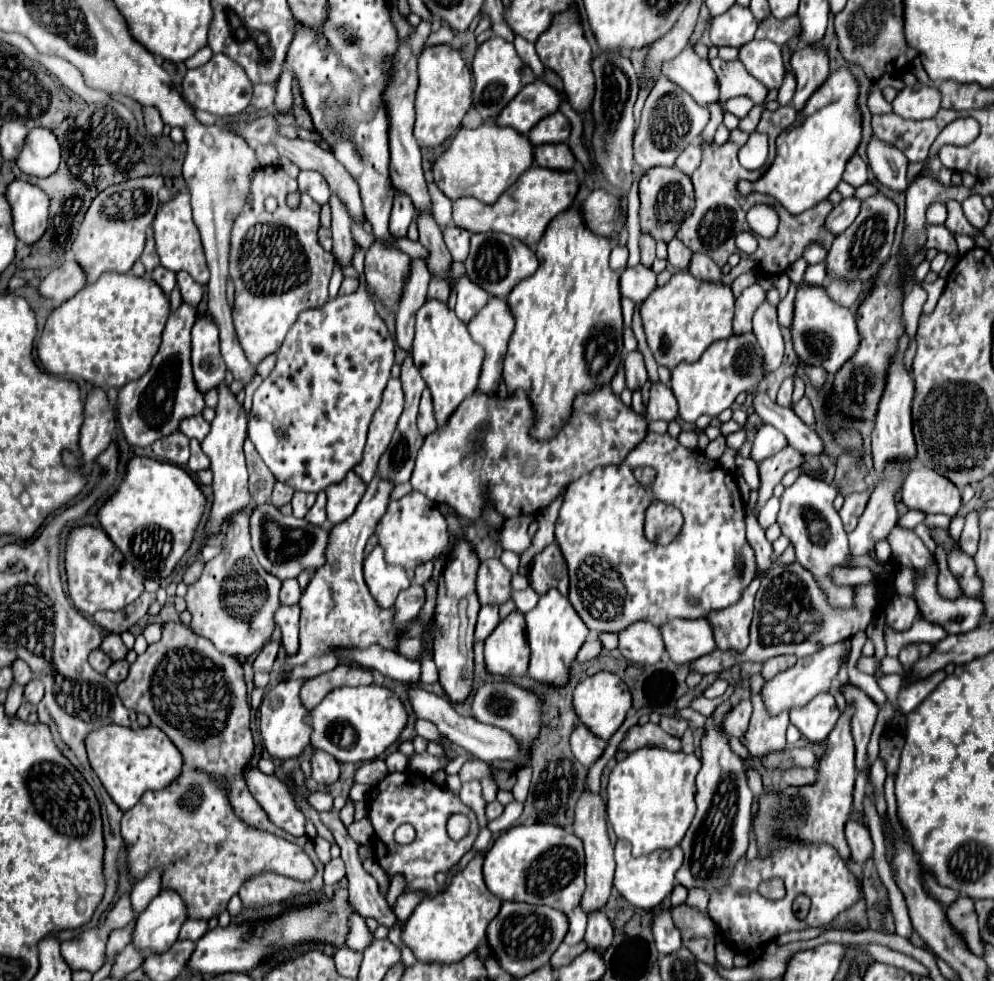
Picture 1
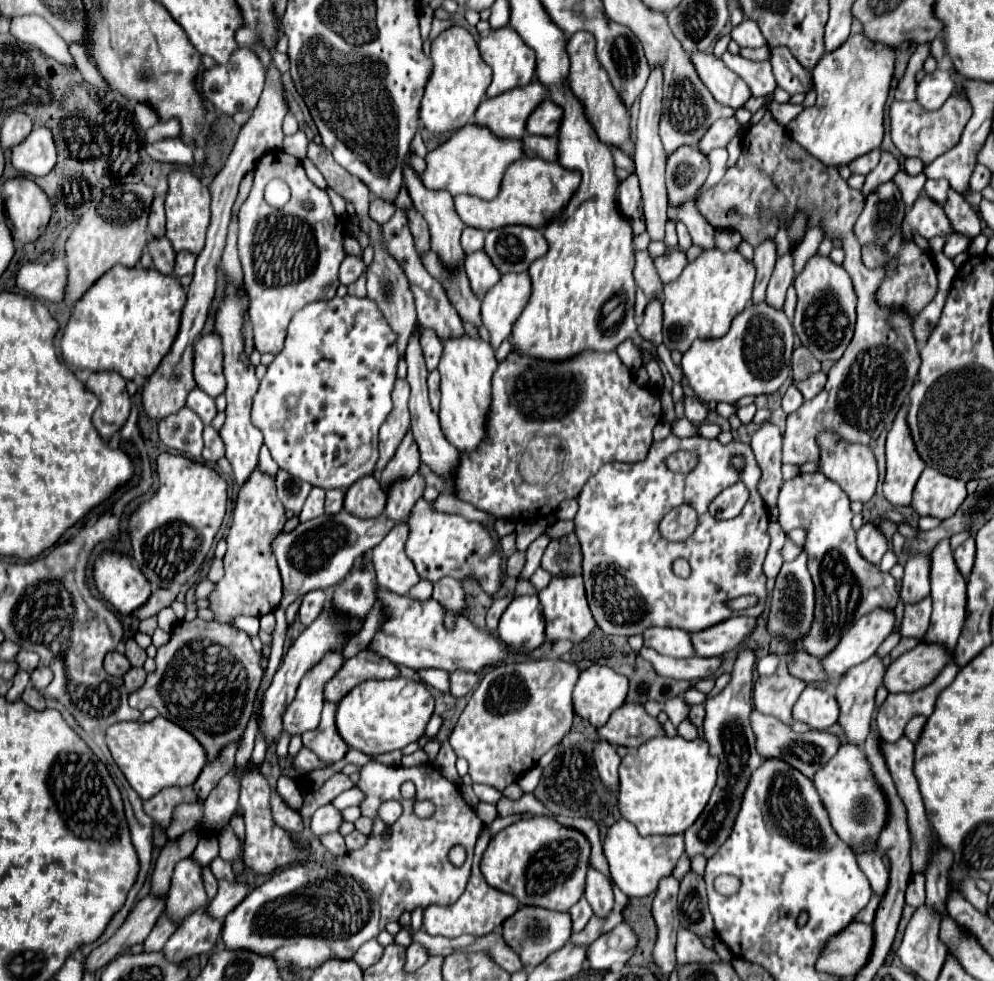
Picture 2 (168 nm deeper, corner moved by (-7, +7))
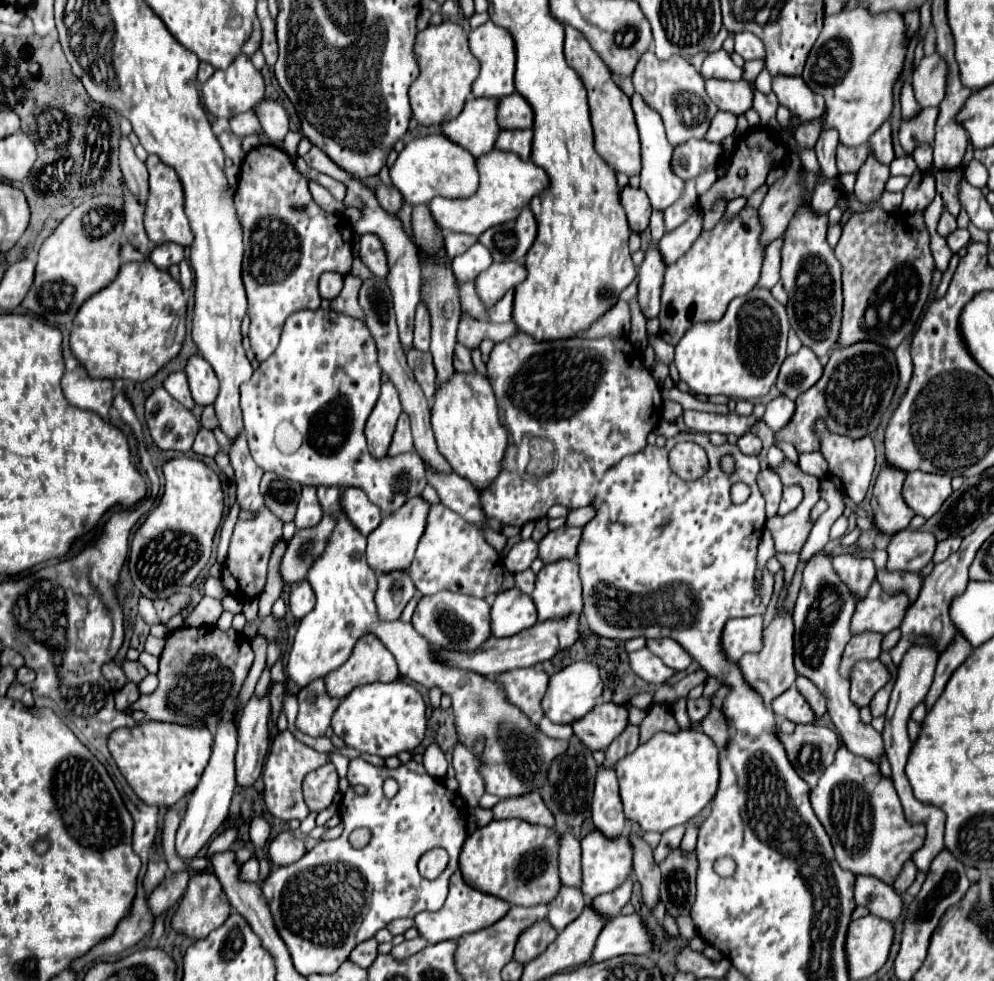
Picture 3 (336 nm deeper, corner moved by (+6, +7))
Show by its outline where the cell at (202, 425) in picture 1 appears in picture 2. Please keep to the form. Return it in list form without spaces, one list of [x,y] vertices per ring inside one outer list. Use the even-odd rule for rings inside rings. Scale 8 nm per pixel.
[[[193,389],[193,393],[189,393],[187,397],[187,407],[197,413],[203,421],[203,425],[211,425],[217,409],[215,409],[215,399],[209,397],[207,393],[203,393],[201,389]]]

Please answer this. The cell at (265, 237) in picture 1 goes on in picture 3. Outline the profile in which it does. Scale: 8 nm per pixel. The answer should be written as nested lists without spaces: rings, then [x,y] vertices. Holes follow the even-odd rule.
[[[260,145],[252,149],[240,169],[240,185],[234,195],[236,211],[244,227],[244,263],[242,279],[248,293],[248,315],[250,315],[250,347],[256,353],[258,361],[268,359],[278,347],[284,321],[290,313],[302,309],[318,309],[318,277],[324,271],[334,271],[348,275],[352,269],[352,239],[354,231],[346,217],[326,213],[320,205],[314,203],[308,181],[294,169],[290,157],[274,147]]]

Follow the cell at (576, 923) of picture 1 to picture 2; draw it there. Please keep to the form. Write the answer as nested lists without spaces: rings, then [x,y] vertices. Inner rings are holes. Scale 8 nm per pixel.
[[[581,899],[569,909],[569,915],[573,919],[573,931],[581,931],[593,917],[593,909],[589,907],[589,903],[585,899]]]

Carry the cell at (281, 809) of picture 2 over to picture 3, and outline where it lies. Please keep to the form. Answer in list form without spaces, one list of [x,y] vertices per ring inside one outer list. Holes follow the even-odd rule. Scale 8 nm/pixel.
[[[284,831],[278,837],[274,837],[270,841],[268,847],[268,855],[272,859],[274,865],[290,865],[294,861],[298,861],[302,855],[306,853],[306,845],[304,841],[298,841],[296,837],[292,837],[292,833]]]

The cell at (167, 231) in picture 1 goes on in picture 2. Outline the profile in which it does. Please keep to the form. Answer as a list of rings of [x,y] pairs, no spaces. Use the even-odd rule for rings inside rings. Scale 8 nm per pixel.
[[[173,171],[169,175],[169,193],[165,199],[165,213],[167,213],[167,239],[173,245],[173,251],[189,251],[199,255],[205,245],[205,231],[209,225],[209,203],[211,191],[209,187],[191,173]]]

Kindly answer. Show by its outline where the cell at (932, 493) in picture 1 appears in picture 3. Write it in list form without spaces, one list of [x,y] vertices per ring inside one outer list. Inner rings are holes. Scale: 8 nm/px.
[[[912,471],[904,481],[904,501],[906,505],[922,517],[932,517],[940,505],[950,497],[950,477],[948,475],[930,475],[922,471]]]

